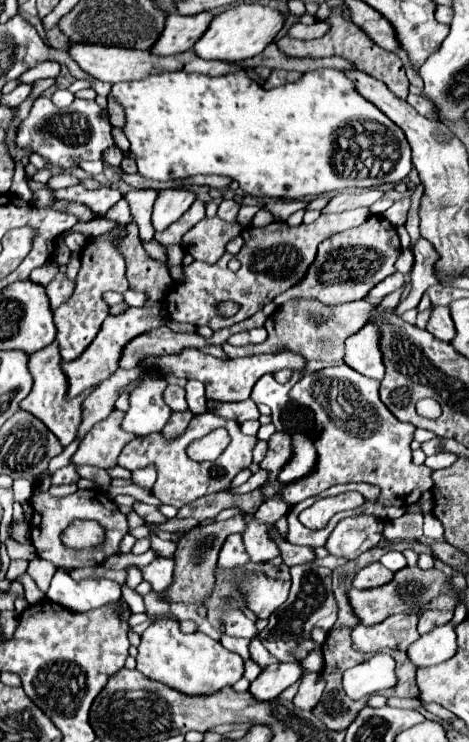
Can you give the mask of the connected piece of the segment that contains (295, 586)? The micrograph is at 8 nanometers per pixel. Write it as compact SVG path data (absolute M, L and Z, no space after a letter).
M314 560L296 564L290 568L292 574L292 590L290 598L286 600L286 606L276 610L270 616L268 626L260 632L262 638L266 640L296 640L304 642L310 638L310 630L314 626L322 626L324 630L330 630L336 622L336 602L332 596L332 584L330 584L330 574L332 570L318 566Z

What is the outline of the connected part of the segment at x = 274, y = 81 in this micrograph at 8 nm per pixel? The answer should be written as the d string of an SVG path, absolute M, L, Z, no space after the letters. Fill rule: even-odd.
M272 70L270 78L264 82L264 88L270 90L270 88L276 88L276 86L282 86L286 82L294 82L298 80L300 74L298 72L286 72L286 70Z

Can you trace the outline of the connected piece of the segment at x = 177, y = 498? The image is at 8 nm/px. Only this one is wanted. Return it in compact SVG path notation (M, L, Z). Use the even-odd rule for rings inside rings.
M210 412L204 414L196 414L188 426L188 430L184 432L184 436L168 442L162 438L162 434L150 434L144 438L134 438L132 442L126 444L126 448L120 452L118 456L118 464L122 468L128 470L136 470L136 468L144 468L148 464L154 464L158 468L158 480L154 484L154 496L162 502L162 504L170 504L176 508L182 508L188 502L194 502L200 496L212 494L212 492L230 492L230 484L236 478L236 474L244 468L250 466L252 462L252 446L256 442L256 436L246 436L240 430L240 424L234 420L224 420L218 418ZM214 428L226 428L230 432L230 444L228 448L214 460L214 462L194 462L188 458L186 448L206 436L208 432L212 432Z

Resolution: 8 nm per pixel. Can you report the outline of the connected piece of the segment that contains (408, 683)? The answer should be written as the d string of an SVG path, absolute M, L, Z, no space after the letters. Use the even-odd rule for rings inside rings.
M390 650L390 654L396 660L396 676L398 676L398 684L392 688L392 696L400 696L400 698L414 698L414 696L418 696L416 666L406 658L404 652Z

